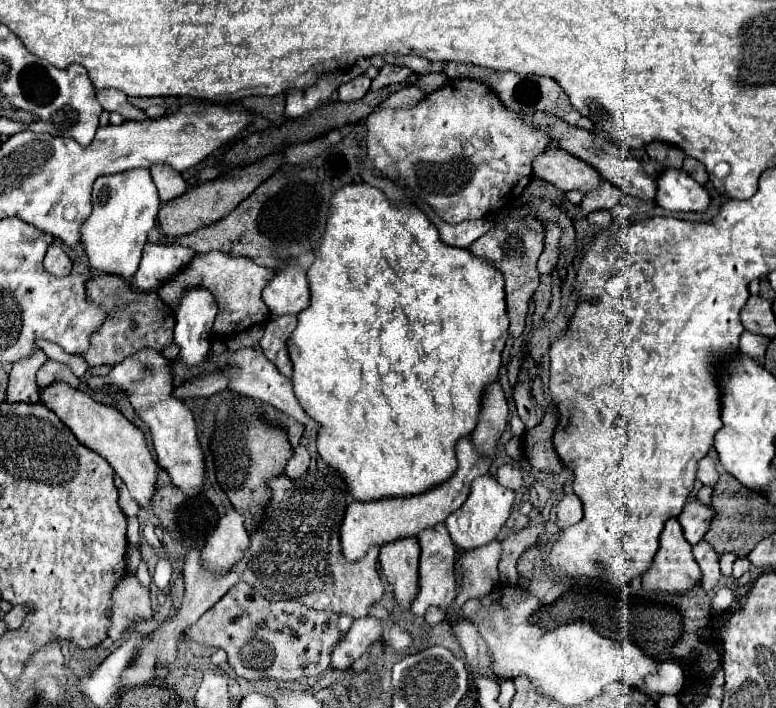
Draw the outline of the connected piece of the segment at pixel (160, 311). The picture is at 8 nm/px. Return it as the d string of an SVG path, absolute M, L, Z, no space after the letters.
M101 274L87 282L87 298L93 304L107 310L107 316L101 328L97 328L89 336L91 344L85 350L85 354L77 354L87 362L87 366L101 366L101 364L115 366L123 362L123 358L135 354L137 350L143 350L143 348L163 350L173 342L173 312L157 296L157 292L151 292L151 290L141 292L131 284L127 284L125 280L121 280L119 276Z

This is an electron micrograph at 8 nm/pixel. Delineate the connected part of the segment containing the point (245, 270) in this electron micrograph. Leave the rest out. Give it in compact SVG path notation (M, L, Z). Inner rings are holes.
M213 250L207 254L195 254L195 258L189 262L187 268L183 268L171 282L167 282L165 286L159 288L159 296L171 308L177 308L177 298L185 290L195 288L195 286L207 288L219 304L213 332L215 334L239 334L255 324L267 322L269 310L267 310L265 302L261 300L261 292L263 292L265 284L273 278L273 274L275 274L275 270L255 264L255 260L251 260L251 258L233 258L229 254L221 254L219 250Z

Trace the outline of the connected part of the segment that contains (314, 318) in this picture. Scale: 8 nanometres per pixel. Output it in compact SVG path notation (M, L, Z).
M349 184L337 190L331 198L327 230L315 250L315 262L311 264L307 278L311 286L311 306L299 314L299 324L287 346L293 362L295 396L303 410L321 426L317 434L317 450L323 462L341 474L347 492L359 502L415 496L427 492L431 486L447 482L457 470L457 442L475 430L485 388L499 380L501 352L509 336L503 276L493 270L487 260L473 256L469 250L441 242L435 224L419 208L395 204L379 188L369 184Z

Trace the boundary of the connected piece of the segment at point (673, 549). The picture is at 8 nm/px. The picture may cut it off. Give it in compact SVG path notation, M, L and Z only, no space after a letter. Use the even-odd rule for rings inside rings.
M675 518L667 520L665 528L661 532L661 538L659 538L659 550L655 554L653 566L643 576L643 588L647 592L665 592L665 594L673 594L673 596L683 596L689 590L693 590L699 582L701 582L701 570L691 554L691 544L685 542L679 522Z

